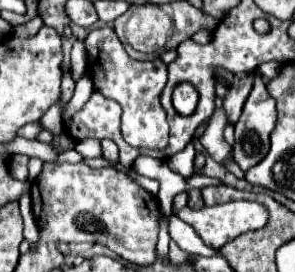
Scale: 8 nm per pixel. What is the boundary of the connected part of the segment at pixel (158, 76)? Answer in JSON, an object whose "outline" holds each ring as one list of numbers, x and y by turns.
{"outline":[[112,27,90,31,86,37,88,71,94,79,94,89,112,97,122,105,121,132,132,147,141,149,164,149,168,145,167,115,160,105,160,93,166,85,166,65,160,57,152,61,132,59]]}

